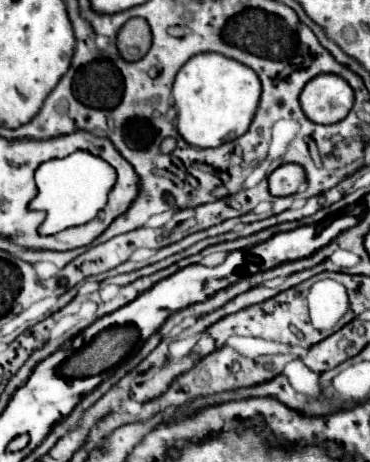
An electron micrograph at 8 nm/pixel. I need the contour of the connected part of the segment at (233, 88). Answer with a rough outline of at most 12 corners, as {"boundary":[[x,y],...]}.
{"boundary":[[223,54],[173,82],[177,132],[217,148],[247,132],[261,82]]}

